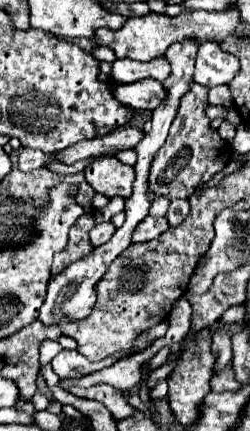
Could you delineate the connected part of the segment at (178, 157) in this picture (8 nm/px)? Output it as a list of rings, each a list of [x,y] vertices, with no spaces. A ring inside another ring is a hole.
[[[193,84],[193,88],[181,98],[181,106],[171,124],[167,142],[155,152],[149,170],[149,186],[151,186],[151,202],[159,196],[169,200],[173,198],[189,198],[197,186],[207,184],[215,174],[219,174],[231,160],[233,148],[227,140],[219,136],[217,130],[211,128],[211,120],[205,114],[207,106],[207,88]]]

